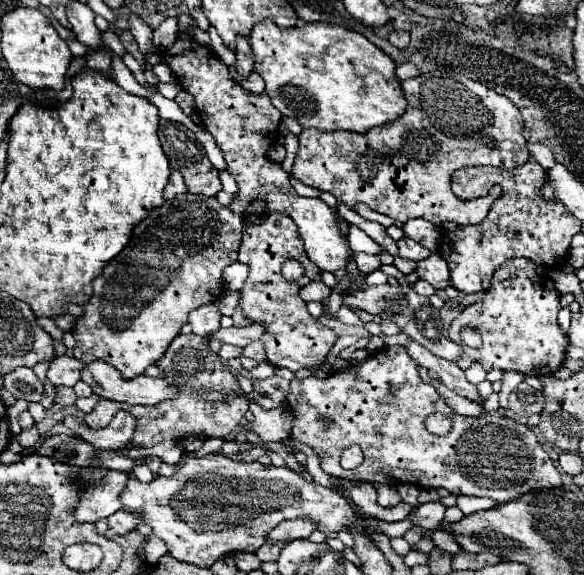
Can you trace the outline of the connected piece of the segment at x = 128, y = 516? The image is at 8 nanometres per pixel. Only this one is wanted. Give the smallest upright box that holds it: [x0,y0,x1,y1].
[107,511,141,535]

